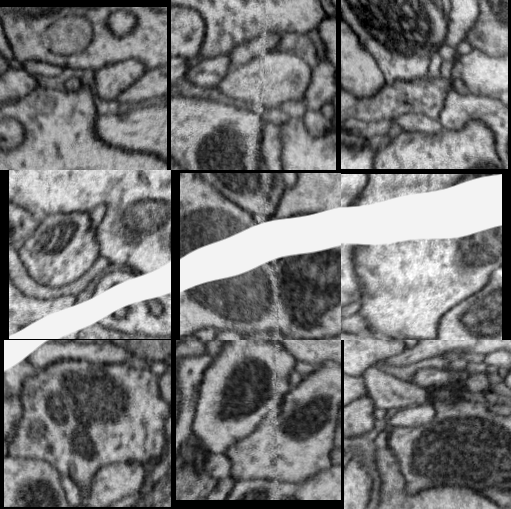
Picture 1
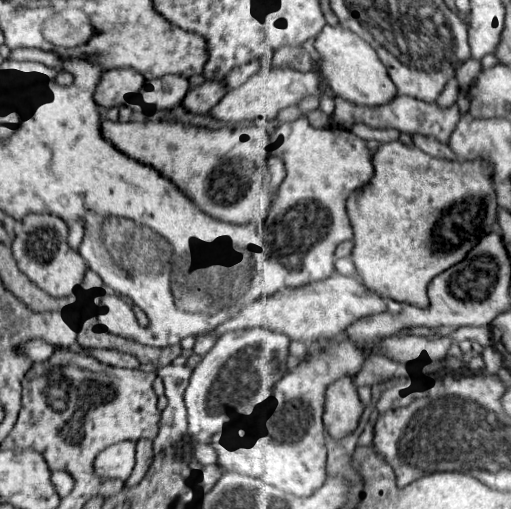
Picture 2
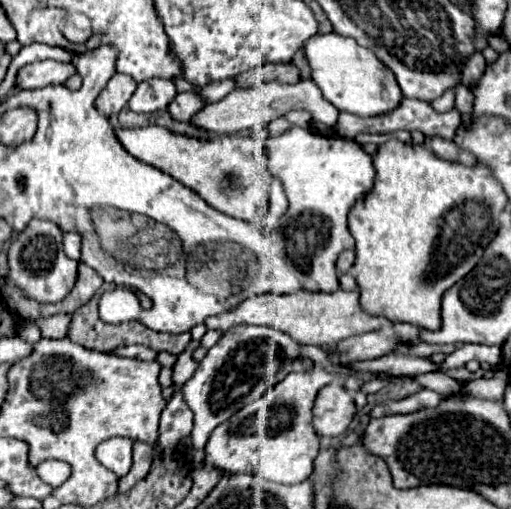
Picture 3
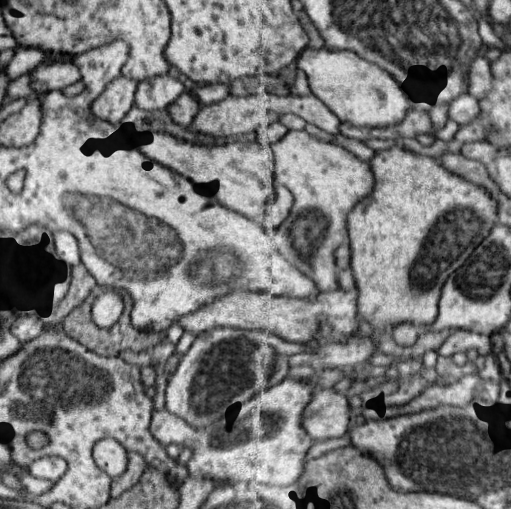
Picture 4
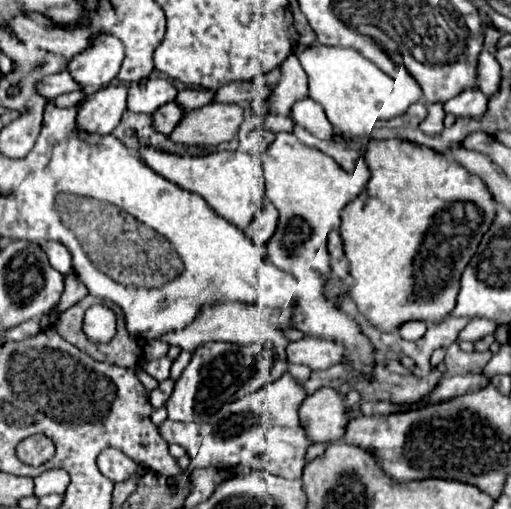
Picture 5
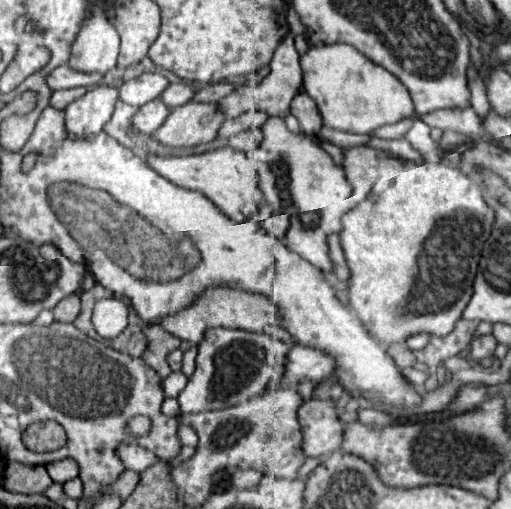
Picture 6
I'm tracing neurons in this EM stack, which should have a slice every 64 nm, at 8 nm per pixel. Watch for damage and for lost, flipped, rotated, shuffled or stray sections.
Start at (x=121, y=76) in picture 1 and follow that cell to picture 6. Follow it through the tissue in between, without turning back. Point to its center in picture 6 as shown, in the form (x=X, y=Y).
(x=89, y=115)

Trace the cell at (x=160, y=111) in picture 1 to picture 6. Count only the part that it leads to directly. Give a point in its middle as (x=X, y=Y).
(x=227, y=177)

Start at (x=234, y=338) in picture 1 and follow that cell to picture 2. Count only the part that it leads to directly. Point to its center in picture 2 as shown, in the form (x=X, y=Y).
(x=204, y=345)

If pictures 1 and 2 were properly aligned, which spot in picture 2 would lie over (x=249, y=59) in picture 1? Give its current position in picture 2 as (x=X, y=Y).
(x=253, y=76)

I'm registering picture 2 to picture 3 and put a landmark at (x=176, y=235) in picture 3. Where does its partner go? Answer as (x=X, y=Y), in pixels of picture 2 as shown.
(x=168, y=246)

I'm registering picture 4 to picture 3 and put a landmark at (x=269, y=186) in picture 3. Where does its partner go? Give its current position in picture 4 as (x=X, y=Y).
(x=276, y=184)

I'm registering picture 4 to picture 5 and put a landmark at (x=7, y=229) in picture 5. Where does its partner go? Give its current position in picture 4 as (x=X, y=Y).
(x=10, y=221)

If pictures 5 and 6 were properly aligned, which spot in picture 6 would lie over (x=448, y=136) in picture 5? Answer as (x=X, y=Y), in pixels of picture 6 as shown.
(x=434, y=146)

